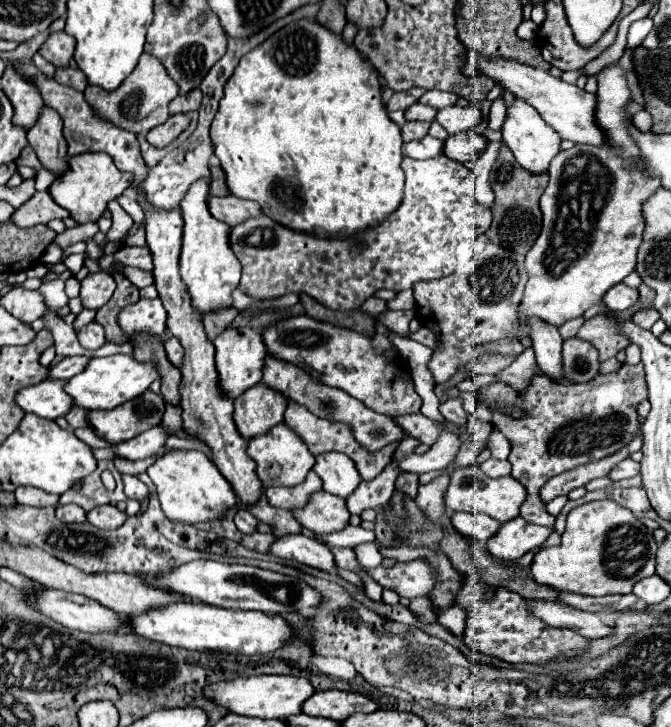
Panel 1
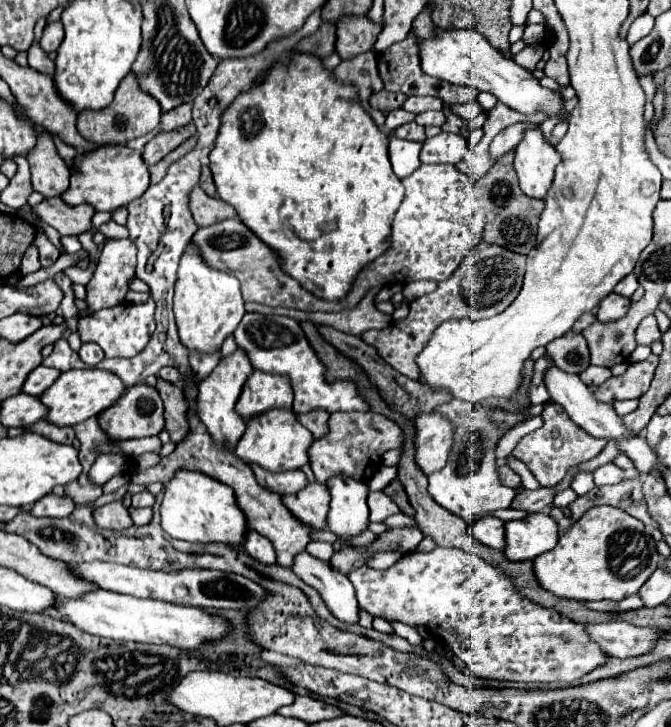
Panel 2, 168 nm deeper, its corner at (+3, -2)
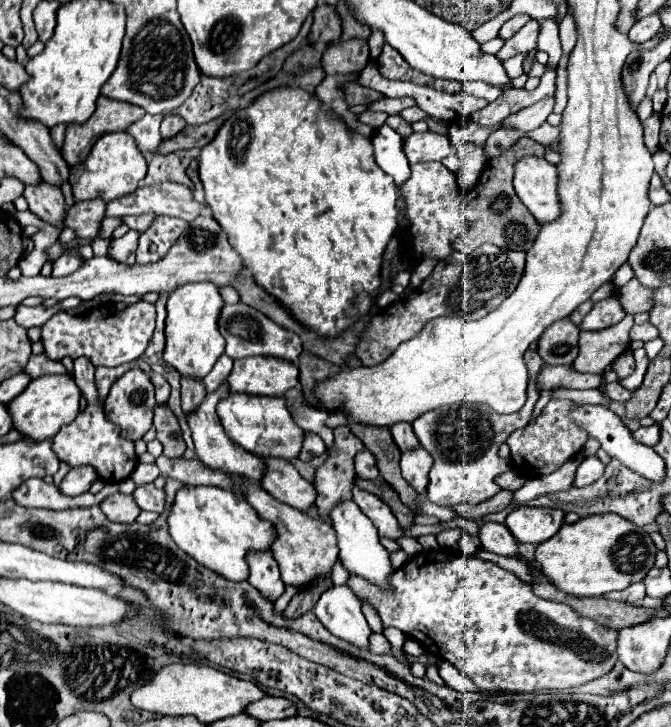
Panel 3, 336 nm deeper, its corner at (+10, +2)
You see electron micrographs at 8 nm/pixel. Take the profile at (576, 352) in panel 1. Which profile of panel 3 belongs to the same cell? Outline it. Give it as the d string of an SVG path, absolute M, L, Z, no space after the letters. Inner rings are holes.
M570 318L558 320L550 324L550 328L546 328L546 332L538 338L538 354L546 364L568 366L578 356L578 334L580 330Z

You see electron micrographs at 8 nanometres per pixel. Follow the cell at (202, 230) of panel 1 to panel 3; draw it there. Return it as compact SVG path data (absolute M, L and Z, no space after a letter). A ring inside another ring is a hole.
M212 282L184 284L174 294L170 294L166 304L166 348L162 358L166 364L176 368L180 376L202 380L224 354L226 342L218 332L218 314L222 306L224 300L218 292L218 286Z

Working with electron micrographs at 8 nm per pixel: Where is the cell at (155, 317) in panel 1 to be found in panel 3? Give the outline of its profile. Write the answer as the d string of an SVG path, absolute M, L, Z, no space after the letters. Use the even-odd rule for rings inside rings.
M144 300L128 306L126 310L116 310L110 304L102 304L78 316L66 312L52 316L42 326L40 340L44 344L44 354L50 356L50 360L62 360L66 356L76 360L80 356L86 356L92 360L94 366L112 368L126 362L134 362L144 354L154 332L154 320L156 320L156 308L154 304Z

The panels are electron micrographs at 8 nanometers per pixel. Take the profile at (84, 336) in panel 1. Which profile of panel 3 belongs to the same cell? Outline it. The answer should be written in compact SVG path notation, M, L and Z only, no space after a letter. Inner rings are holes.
M76 358L74 360L74 380L78 388L82 390L82 396L86 398L86 408L78 414L78 418L62 428L54 438L52 438L52 448L56 456L66 462L68 466L92 466L100 480L104 482L122 482L126 480L134 468L136 468L136 452L134 452L134 442L122 438L120 428L106 420L102 402L98 400L98 390L94 384L94 366L88 358Z

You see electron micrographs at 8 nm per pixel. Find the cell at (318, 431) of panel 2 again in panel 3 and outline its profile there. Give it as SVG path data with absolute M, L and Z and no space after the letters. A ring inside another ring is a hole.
M306 434L306 440L304 440L304 444L302 444L302 450L300 450L300 454L298 454L298 460L310 460L310 458L314 458L314 456L322 456L326 452L326 446L324 446L324 442L322 442L322 438L320 436L316 436L316 434Z

